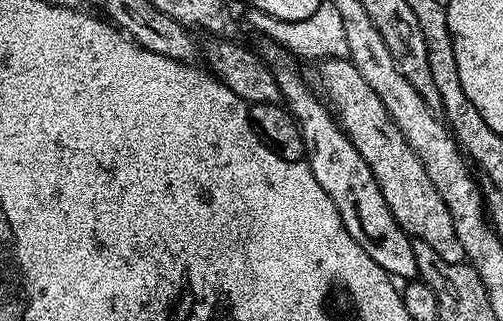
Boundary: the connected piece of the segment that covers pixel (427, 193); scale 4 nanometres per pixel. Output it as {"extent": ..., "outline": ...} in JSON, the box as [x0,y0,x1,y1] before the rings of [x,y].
{"extent":[313,60,466,264],"outline":[[[320,60],[313,65],[313,87],[327,108],[334,113],[342,132],[356,146],[360,158],[368,162],[376,182],[382,187],[384,202],[388,202],[388,210],[392,210],[392,218],[406,231],[407,236],[420,242],[428,242],[444,262],[461,264],[466,260],[464,246],[460,246],[460,238],[456,238],[456,226],[452,226],[452,214],[448,206],[444,206],[444,198],[432,186],[432,178],[428,178],[428,170],[420,162],[420,158],[408,146],[404,134],[400,134],[400,126],[384,110],[384,102],[376,95],[376,90],[364,82],[360,70],[350,61]]]}

